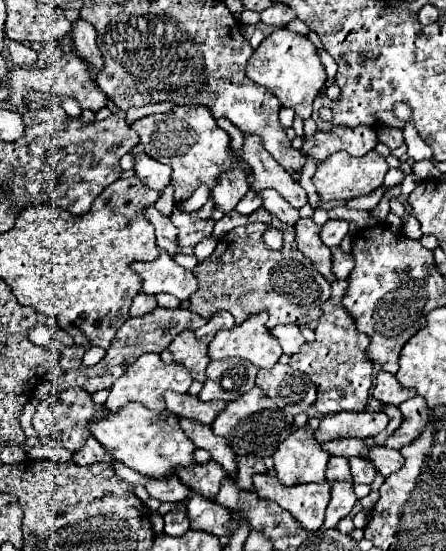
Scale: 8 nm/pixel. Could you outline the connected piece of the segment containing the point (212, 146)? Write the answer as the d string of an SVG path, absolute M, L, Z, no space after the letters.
M202 105L192 107L174 107L164 115L150 115L132 123L132 129L138 133L144 151L160 163L172 167L172 185L176 201L188 199L200 183L214 187L214 181L232 165L230 137L224 129L216 125L212 113Z

